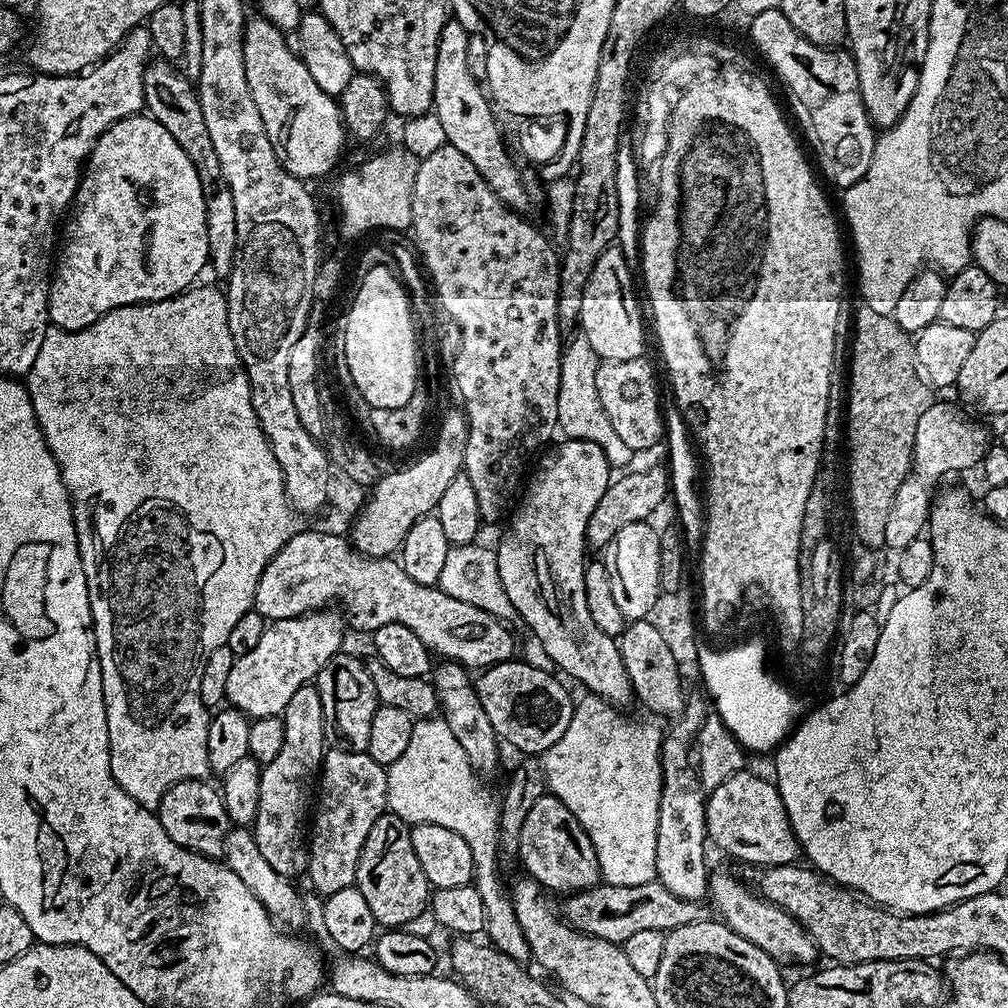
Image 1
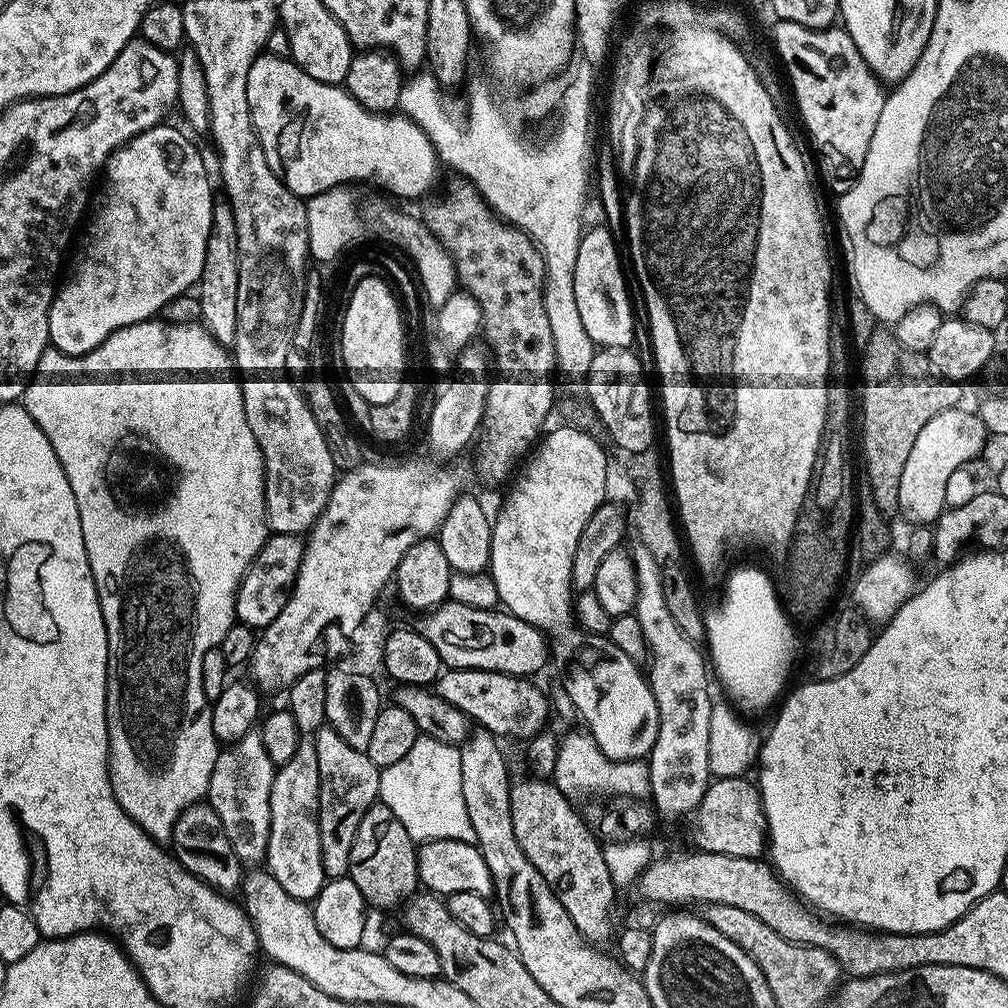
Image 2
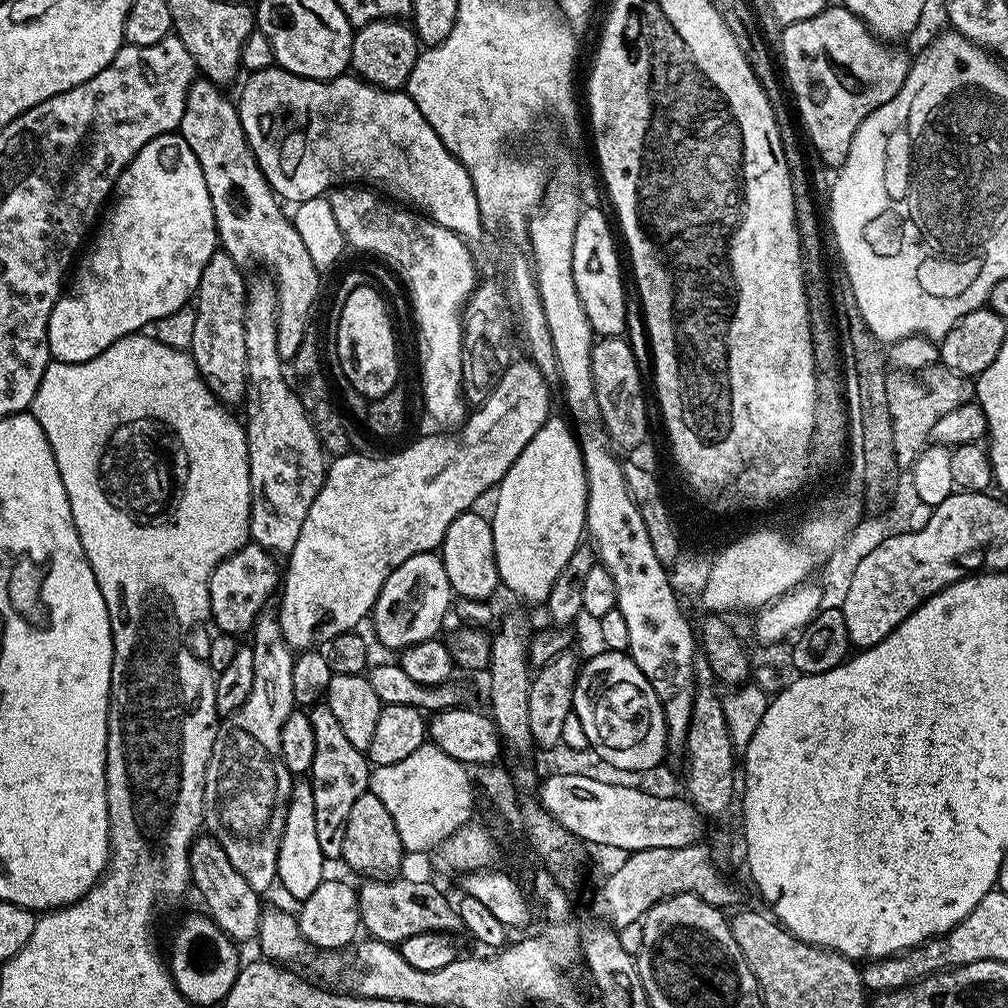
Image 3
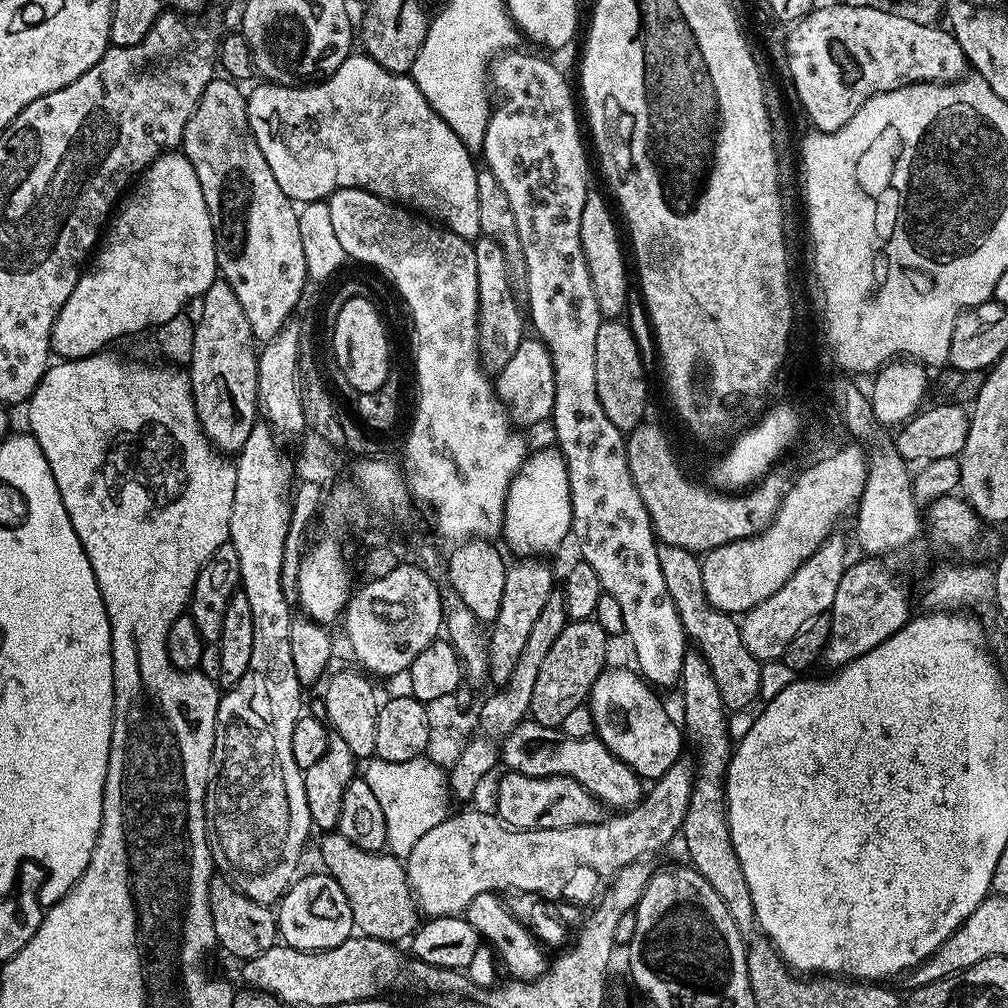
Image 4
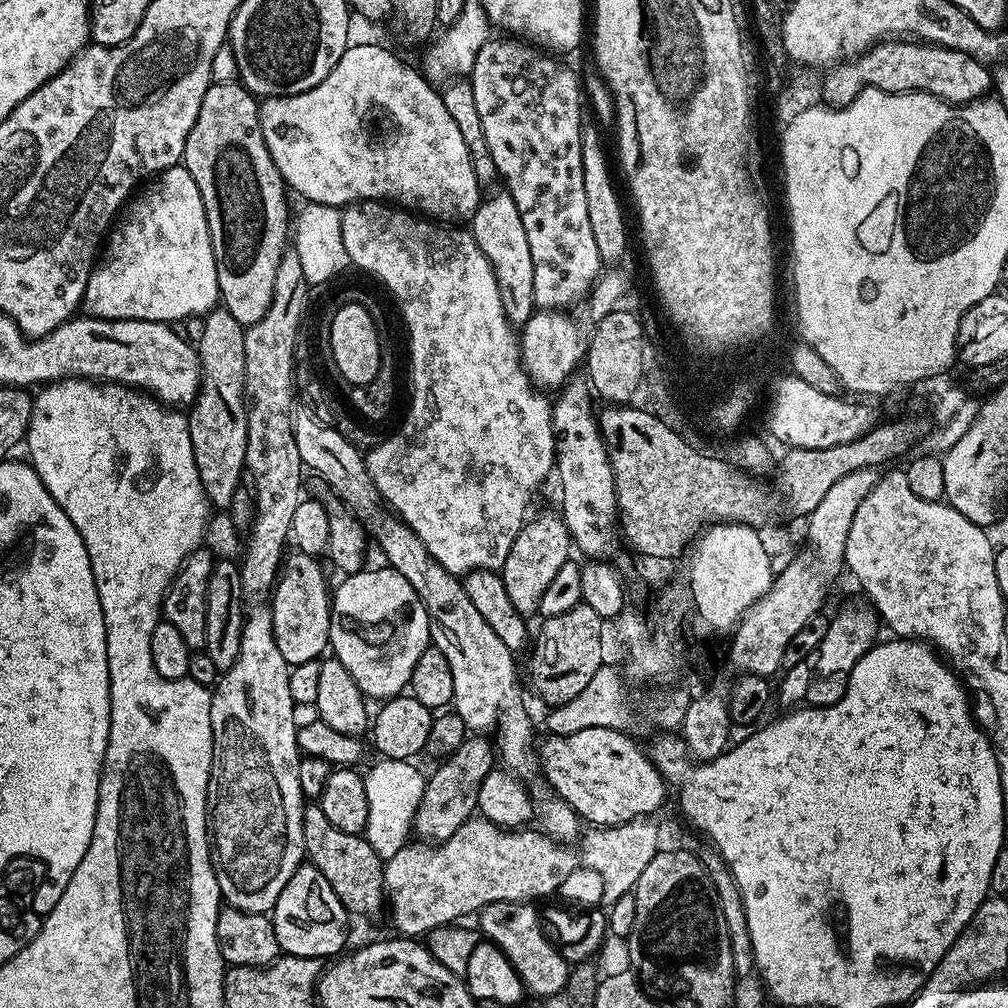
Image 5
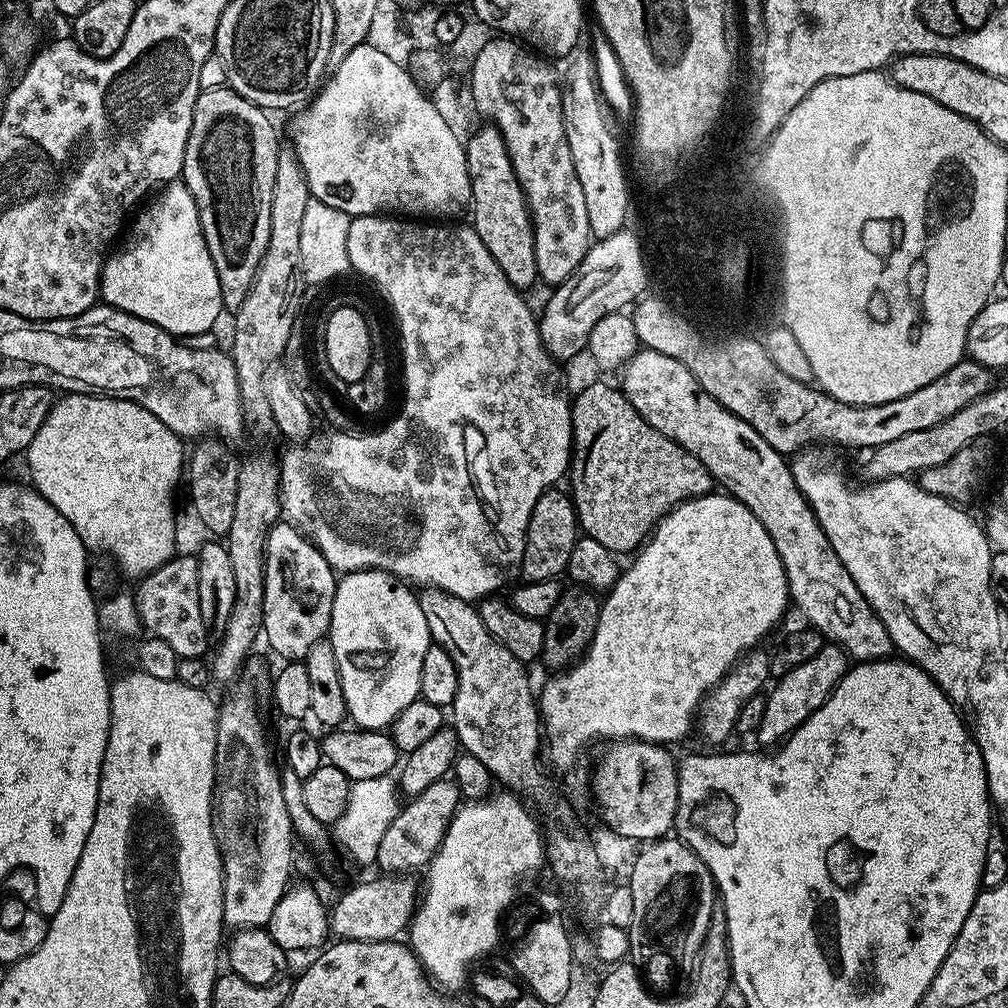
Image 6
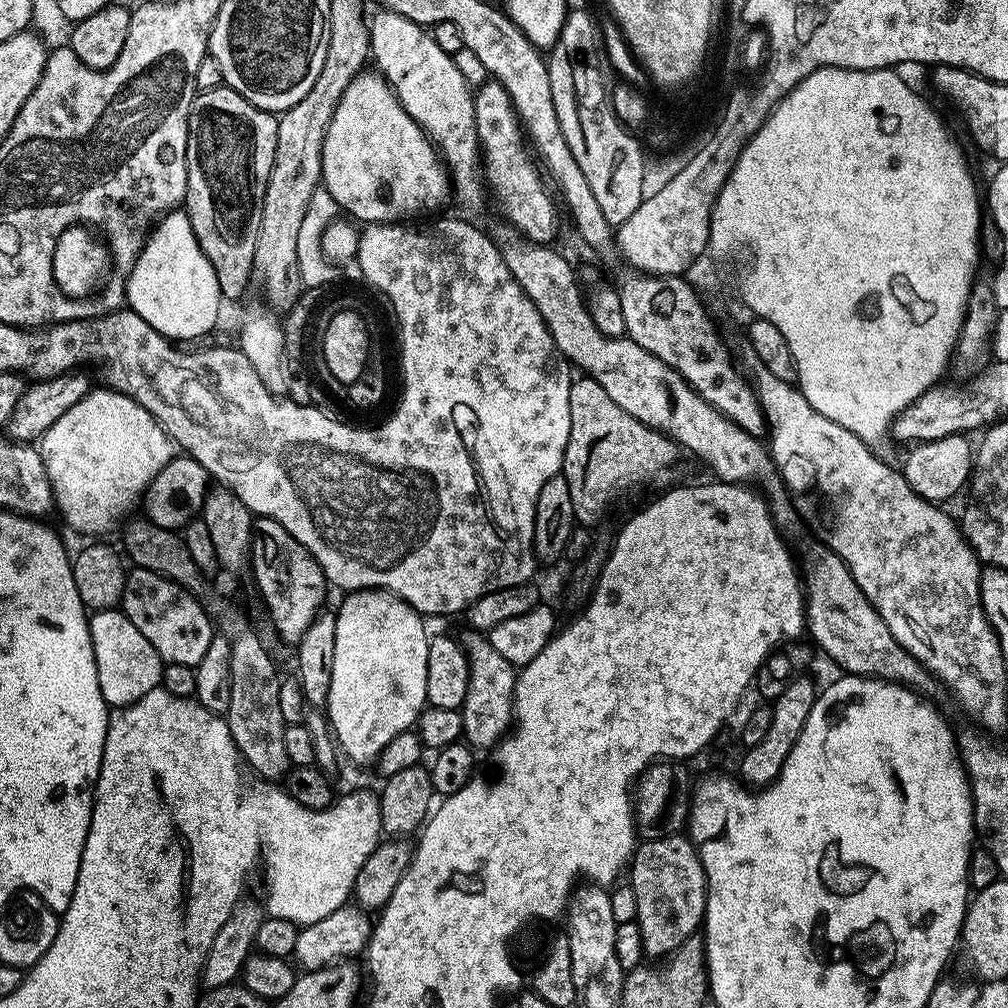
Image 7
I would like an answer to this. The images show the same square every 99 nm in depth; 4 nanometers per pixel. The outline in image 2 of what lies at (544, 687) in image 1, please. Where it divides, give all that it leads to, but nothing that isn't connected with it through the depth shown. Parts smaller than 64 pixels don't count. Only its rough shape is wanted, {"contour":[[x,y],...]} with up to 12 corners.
{"contour":[[441,671],[434,690],[497,738],[545,731],[540,684],[505,672]]}

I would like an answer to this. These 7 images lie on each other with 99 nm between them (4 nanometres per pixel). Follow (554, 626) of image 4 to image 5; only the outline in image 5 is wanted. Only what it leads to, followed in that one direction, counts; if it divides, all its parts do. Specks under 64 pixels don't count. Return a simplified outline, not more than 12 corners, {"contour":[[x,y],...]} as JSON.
{"contour":[[472,734],[427,777],[412,820],[424,842],[477,811],[494,744]]}

